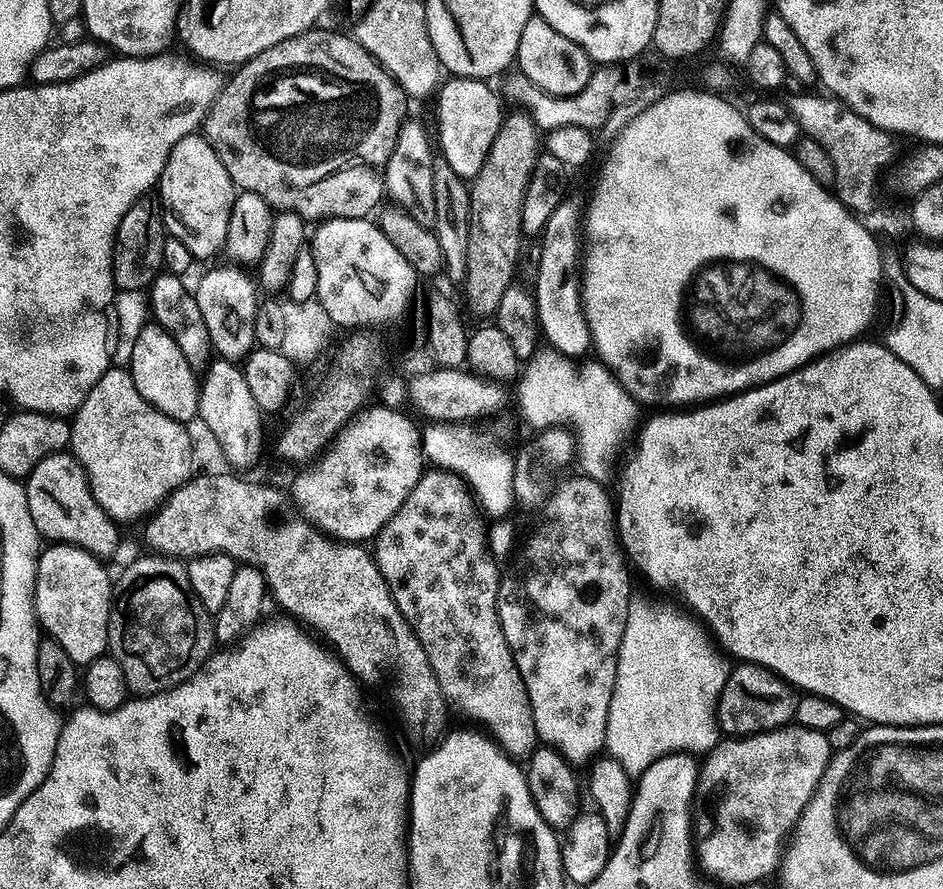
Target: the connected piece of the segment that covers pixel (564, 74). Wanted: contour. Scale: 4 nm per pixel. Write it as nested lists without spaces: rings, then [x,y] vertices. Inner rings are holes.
[[[535,14],[522,29],[522,38],[518,38],[514,64],[519,72],[530,78],[530,82],[534,82],[534,86],[549,92],[551,96],[578,94],[578,90],[590,82],[594,71],[594,61],[586,54],[586,50],[582,50],[582,46],[578,46],[578,42],[566,38],[566,34],[558,34],[550,22]]]

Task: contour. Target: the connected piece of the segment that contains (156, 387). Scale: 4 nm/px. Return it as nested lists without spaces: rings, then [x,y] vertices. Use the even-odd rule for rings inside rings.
[[[155,322],[145,326],[142,334],[138,334],[138,342],[134,342],[130,371],[134,386],[138,386],[138,394],[142,394],[142,398],[150,402],[150,406],[181,422],[197,419],[200,411],[198,372],[190,366],[190,362],[186,362],[186,354],[182,354],[178,342],[174,342],[172,333]]]

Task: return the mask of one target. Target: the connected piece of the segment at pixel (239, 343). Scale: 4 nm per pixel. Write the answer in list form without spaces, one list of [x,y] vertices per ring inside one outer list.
[[[232,262],[227,263],[221,268],[210,269],[197,282],[196,288],[194,284],[194,295],[198,302],[198,310],[202,310],[202,322],[206,322],[213,349],[225,360],[240,362],[257,347],[254,318],[258,303],[258,284],[253,277],[251,280],[244,273],[247,271],[243,267]]]

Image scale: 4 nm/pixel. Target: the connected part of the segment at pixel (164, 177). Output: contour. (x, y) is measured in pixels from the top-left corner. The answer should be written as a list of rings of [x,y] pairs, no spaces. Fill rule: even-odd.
[[[193,134],[182,138],[170,150],[170,158],[158,181],[158,199],[164,213],[167,235],[178,238],[197,261],[208,260],[225,251],[228,227],[232,217],[232,203],[238,189],[232,183],[220,155],[209,146],[203,135]]]

